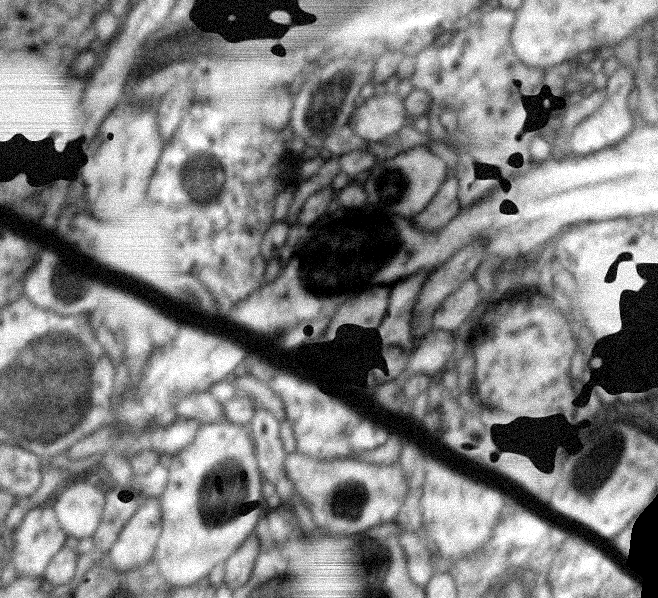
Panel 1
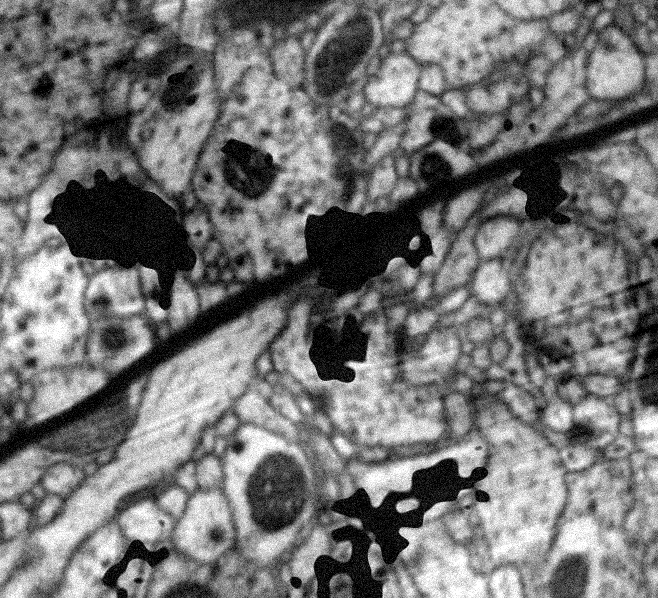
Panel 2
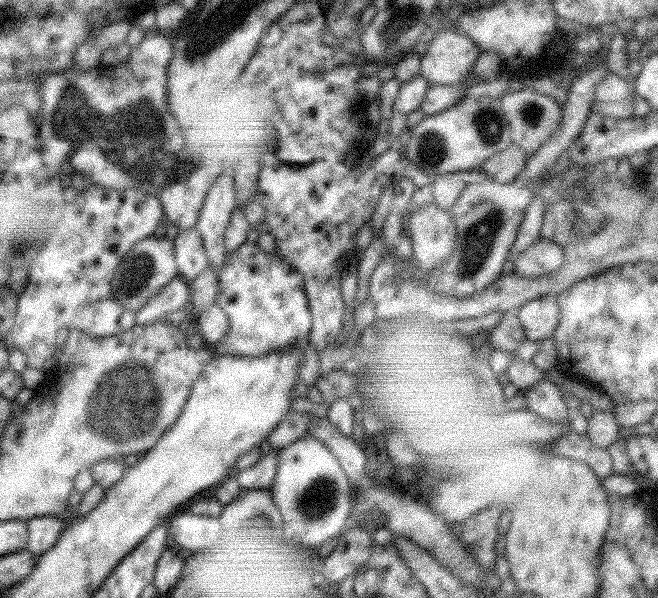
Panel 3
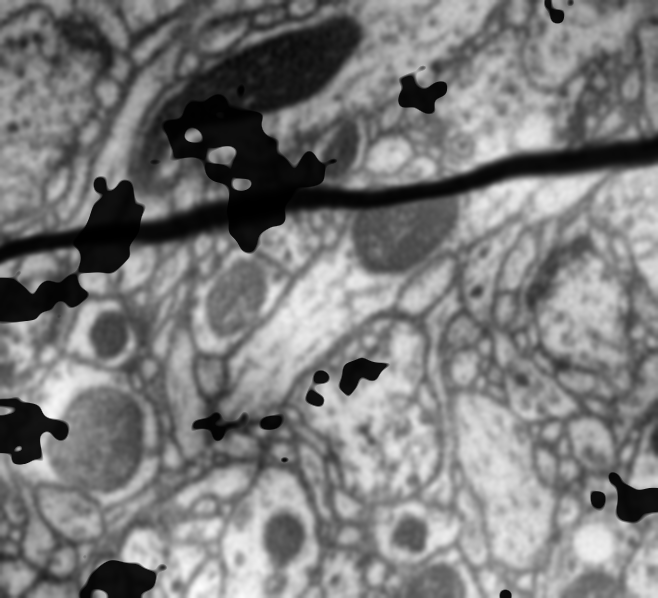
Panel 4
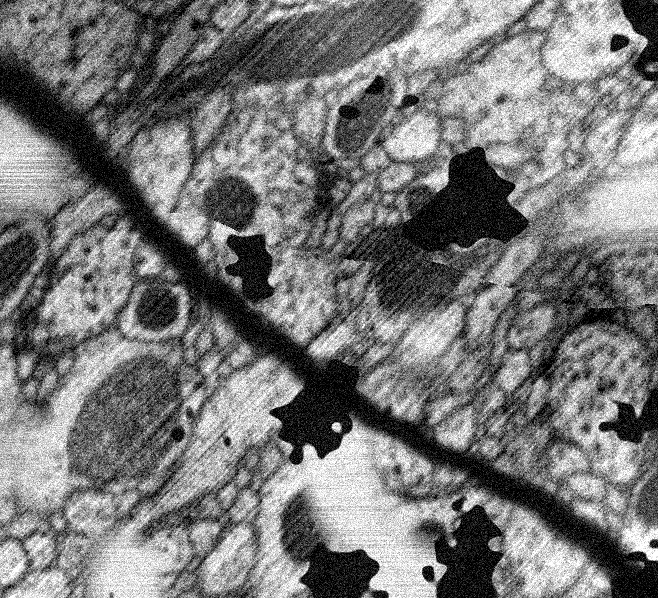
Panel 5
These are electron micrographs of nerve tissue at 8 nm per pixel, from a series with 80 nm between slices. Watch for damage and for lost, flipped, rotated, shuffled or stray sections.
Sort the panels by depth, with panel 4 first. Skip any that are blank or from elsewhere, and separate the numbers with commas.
4, 1, 5, 2, 3

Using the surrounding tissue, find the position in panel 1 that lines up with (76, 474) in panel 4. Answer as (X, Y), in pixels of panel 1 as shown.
(19, 423)

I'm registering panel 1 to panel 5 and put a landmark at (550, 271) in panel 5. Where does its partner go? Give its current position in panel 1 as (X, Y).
(513, 256)

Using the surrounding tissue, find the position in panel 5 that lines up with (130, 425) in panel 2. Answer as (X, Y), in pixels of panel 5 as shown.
(175, 446)

